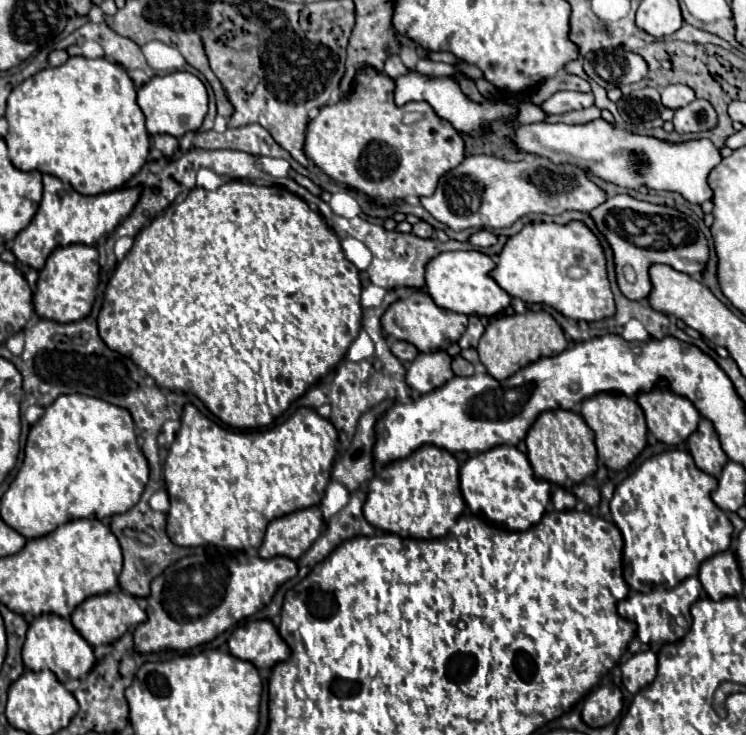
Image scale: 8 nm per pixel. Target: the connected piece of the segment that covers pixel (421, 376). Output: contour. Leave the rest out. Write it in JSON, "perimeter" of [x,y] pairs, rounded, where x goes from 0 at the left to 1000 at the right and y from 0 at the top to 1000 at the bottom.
{"perimeter":[[[598,478],[560,480],[560,486],[547,494],[544,521],[560,535],[579,532],[579,527],[590,527],[590,521],[609,513],[609,507],[603,507],[603,494],[606,488]]]}

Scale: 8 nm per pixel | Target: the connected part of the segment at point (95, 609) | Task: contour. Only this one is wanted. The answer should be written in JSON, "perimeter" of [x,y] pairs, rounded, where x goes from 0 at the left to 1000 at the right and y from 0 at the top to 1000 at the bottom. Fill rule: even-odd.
{"perimeter":[[[150,804],[150,807],[139,807],[139,810],[126,810],[118,812],[113,820],[107,820],[94,845],[97,850],[107,859],[107,864],[113,864],[113,869],[118,869],[118,875],[129,878],[139,878],[139,875],[150,875],[158,867],[164,867],[172,856],[188,850],[196,842],[196,831],[188,829],[188,823],[182,820],[182,815],[166,804]]]}

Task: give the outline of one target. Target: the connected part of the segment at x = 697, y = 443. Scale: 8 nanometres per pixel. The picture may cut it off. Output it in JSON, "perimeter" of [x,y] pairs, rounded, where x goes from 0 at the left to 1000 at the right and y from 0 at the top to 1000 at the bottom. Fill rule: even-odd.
{"perimeter":[[[944,567],[938,570],[936,584],[922,595],[922,614],[928,616],[933,635],[938,635],[938,641],[957,646],[957,649],[965,646],[971,630],[976,627],[965,605],[962,589],[957,586],[954,576]]]}

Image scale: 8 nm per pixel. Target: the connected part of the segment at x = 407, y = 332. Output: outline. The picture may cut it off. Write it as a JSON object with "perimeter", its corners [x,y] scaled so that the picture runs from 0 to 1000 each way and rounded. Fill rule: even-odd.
{"perimeter":[[[555,393],[547,404],[528,410],[520,423],[512,429],[512,445],[515,450],[536,464],[547,464],[555,472],[560,472],[560,478],[584,478],[584,475],[598,475],[603,467],[611,467],[617,461],[617,456],[622,453],[627,442],[627,431],[619,426],[606,426],[598,423],[592,418],[587,418],[579,404],[566,396],[566,393]]]}

